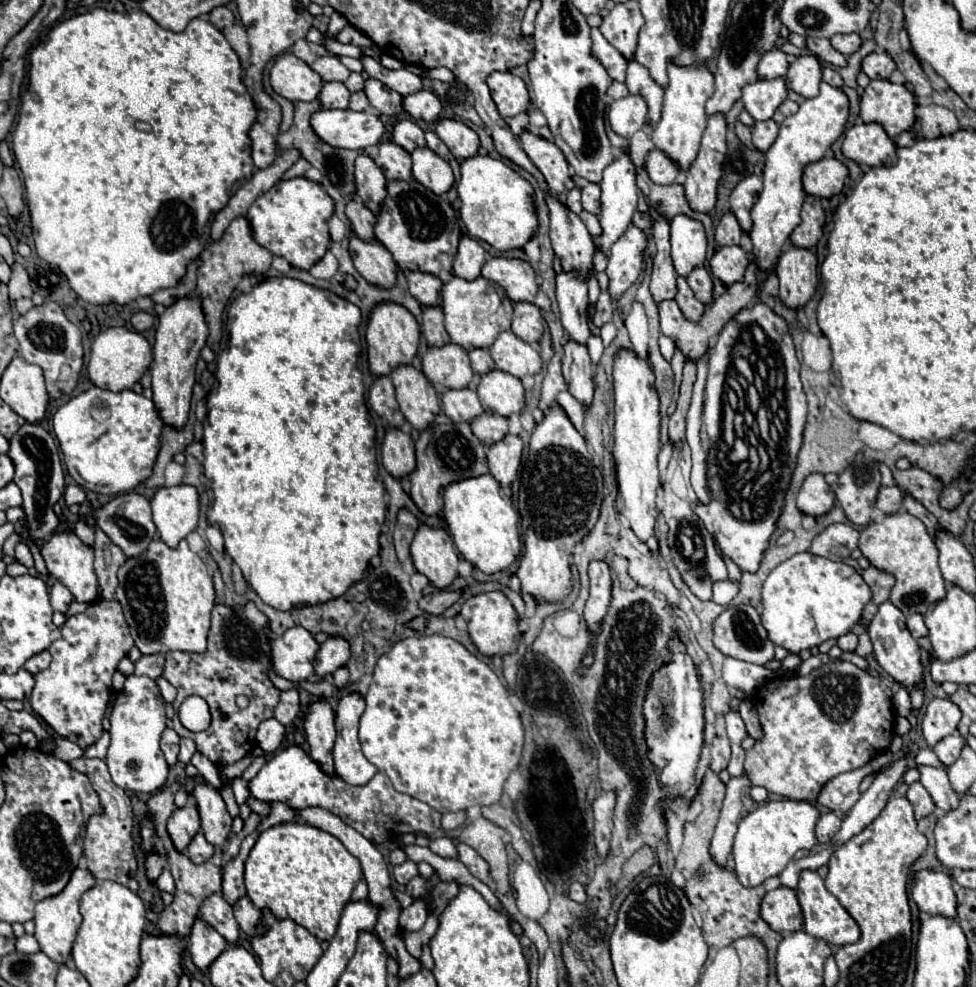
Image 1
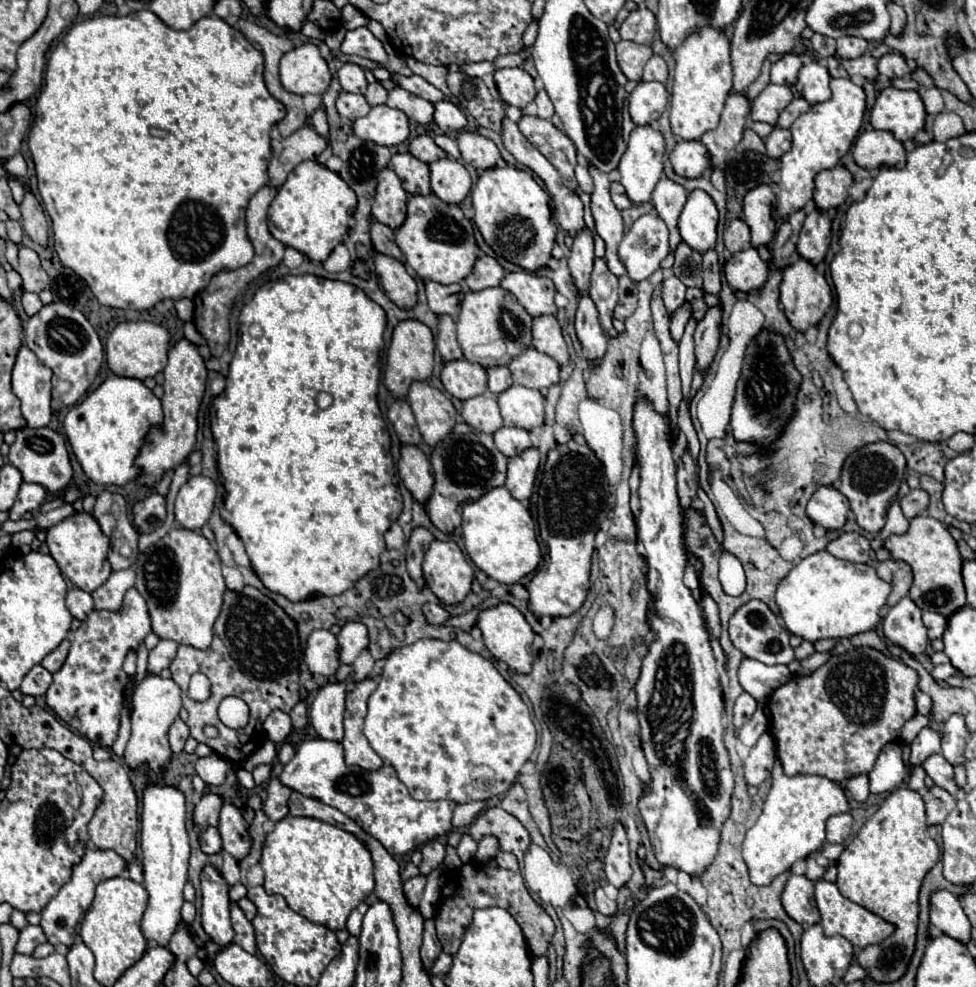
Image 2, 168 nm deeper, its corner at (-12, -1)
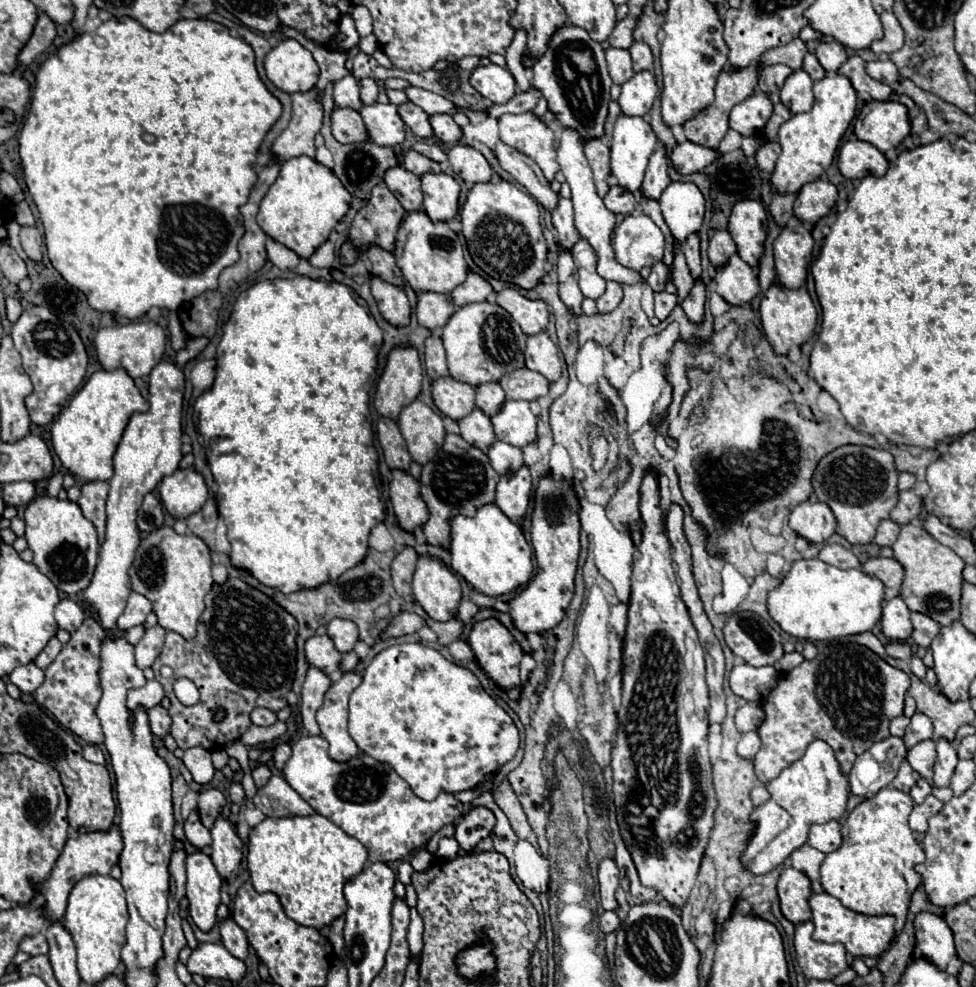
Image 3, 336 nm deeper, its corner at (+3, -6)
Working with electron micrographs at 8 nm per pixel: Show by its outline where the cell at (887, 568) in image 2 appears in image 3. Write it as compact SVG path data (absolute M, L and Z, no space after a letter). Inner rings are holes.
M870 558L870 560L866 560L862 570L868 576L874 576L884 584L884 588L886 588L884 600L886 602L892 600L894 596L898 596L900 584L904 578L904 568L898 560L894 560L894 558Z

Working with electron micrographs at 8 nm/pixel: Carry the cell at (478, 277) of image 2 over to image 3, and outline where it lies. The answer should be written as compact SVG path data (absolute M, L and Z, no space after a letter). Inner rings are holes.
M468 270L466 282L456 286L450 296L452 296L456 306L466 306L466 304L472 304L472 302L484 302L490 292L492 292L492 286L482 276Z

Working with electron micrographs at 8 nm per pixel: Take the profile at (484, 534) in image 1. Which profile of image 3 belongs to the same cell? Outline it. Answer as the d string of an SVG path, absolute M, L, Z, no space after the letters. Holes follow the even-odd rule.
M484 504L474 516L456 516L450 532L452 568L486 596L500 596L516 590L532 578L532 548L522 530L496 504Z

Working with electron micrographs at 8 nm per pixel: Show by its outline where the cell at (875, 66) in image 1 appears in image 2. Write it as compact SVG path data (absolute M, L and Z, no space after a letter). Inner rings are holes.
M887 53L879 59L879 73L883 77L895 79L895 77L905 77L909 75L909 67L905 63L905 57L899 53Z

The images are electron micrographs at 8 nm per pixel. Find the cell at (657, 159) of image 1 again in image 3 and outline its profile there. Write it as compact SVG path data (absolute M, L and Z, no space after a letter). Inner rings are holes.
M692 142L678 144L678 146L672 150L672 154L670 154L672 166L674 166L680 174L684 174L684 176L704 170L714 158L718 158L718 152L716 152L716 150L702 148L702 146L692 144Z

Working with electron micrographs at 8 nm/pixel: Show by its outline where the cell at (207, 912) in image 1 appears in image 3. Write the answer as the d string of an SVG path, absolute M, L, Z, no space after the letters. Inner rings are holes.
M228 918L228 920L224 920L220 924L220 936L222 936L224 948L232 956L236 956L240 960L244 960L248 956L248 940L246 940L246 934L244 934L244 930L232 918Z

